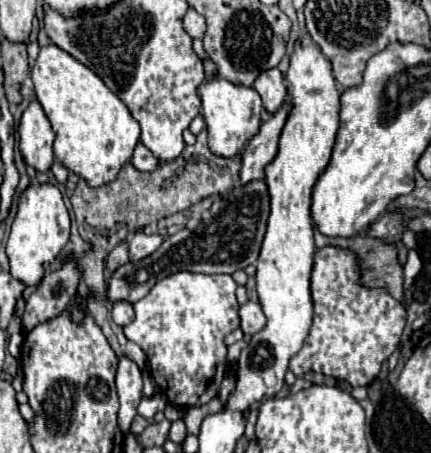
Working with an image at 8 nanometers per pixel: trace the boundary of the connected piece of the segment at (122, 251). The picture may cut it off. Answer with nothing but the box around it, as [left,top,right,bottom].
[108,243,130,273]

